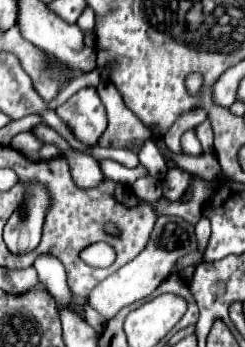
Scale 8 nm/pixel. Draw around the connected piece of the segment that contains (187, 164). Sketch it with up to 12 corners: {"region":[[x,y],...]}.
{"region":[[153,139],[190,174],[213,181],[221,175],[213,153],[173,155],[163,139]]}

